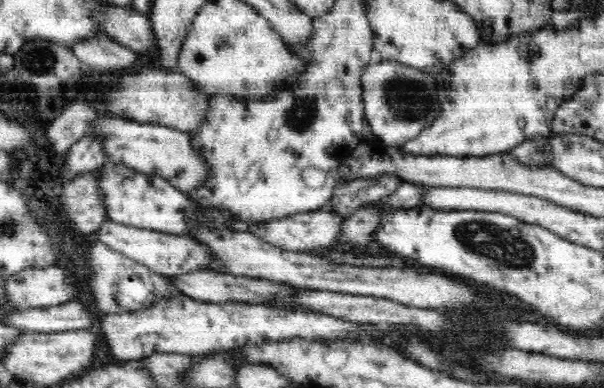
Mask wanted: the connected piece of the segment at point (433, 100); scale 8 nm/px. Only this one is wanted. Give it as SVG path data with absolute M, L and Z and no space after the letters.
M381 61L363 72L362 104L367 131L382 147L401 147L426 129L442 109L435 76L400 62Z

